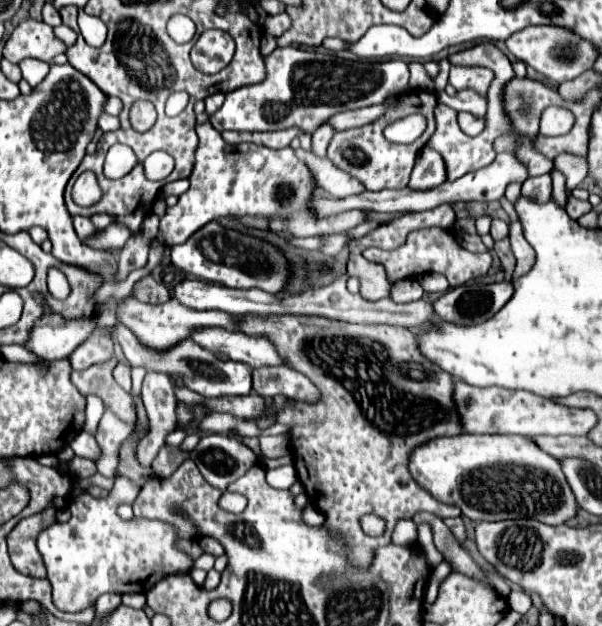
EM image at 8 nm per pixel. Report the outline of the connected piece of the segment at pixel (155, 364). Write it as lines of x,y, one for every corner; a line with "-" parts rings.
117,325
111,329
113,337
121,345
125,357
133,367
145,367
149,371
163,371
163,373
179,373
185,381
185,387
203,395
205,399
215,399
215,397
243,397
251,393
251,369
239,361
219,361
211,351
199,347
191,339
181,341
175,349
169,349
165,353
155,353
143,347
137,337
125,327

